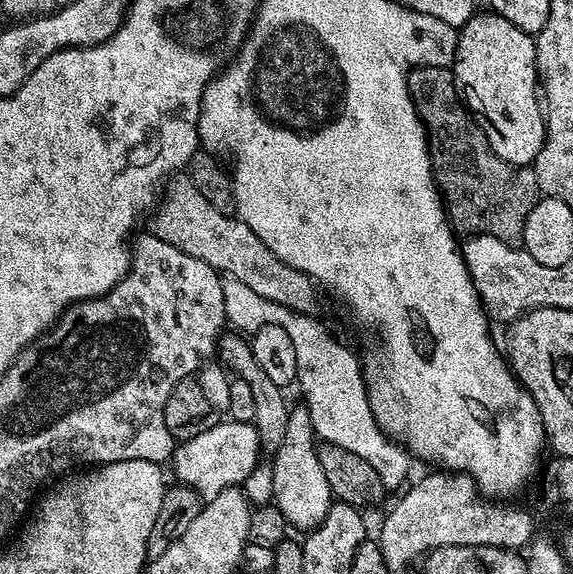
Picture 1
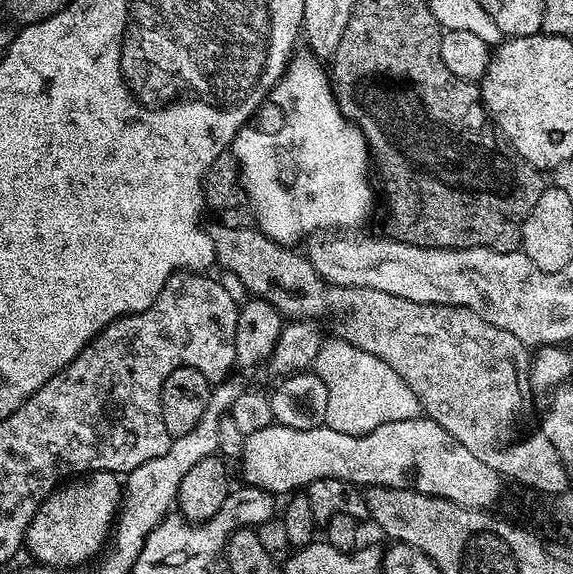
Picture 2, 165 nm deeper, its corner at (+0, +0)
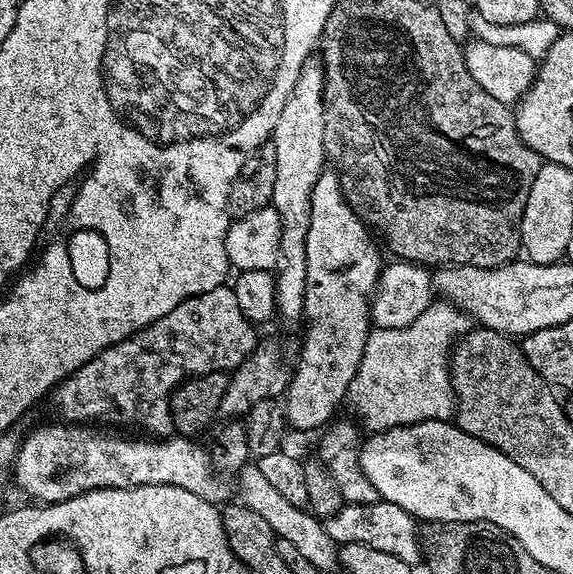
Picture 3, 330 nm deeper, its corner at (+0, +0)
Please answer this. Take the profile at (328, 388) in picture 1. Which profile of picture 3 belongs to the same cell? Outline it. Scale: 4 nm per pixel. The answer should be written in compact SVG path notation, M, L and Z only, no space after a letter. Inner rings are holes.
M434 302L405 328L369 331L362 362L346 397L347 407L356 411L355 419L369 433L427 420L451 421L458 401L452 391L450 357L456 341L468 331L468 313L447 302Z

